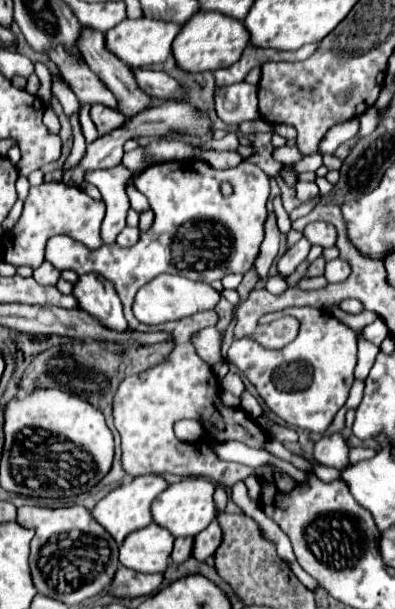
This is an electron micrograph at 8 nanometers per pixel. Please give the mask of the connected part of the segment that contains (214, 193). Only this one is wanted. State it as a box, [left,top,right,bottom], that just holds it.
[45,159,269,331]

